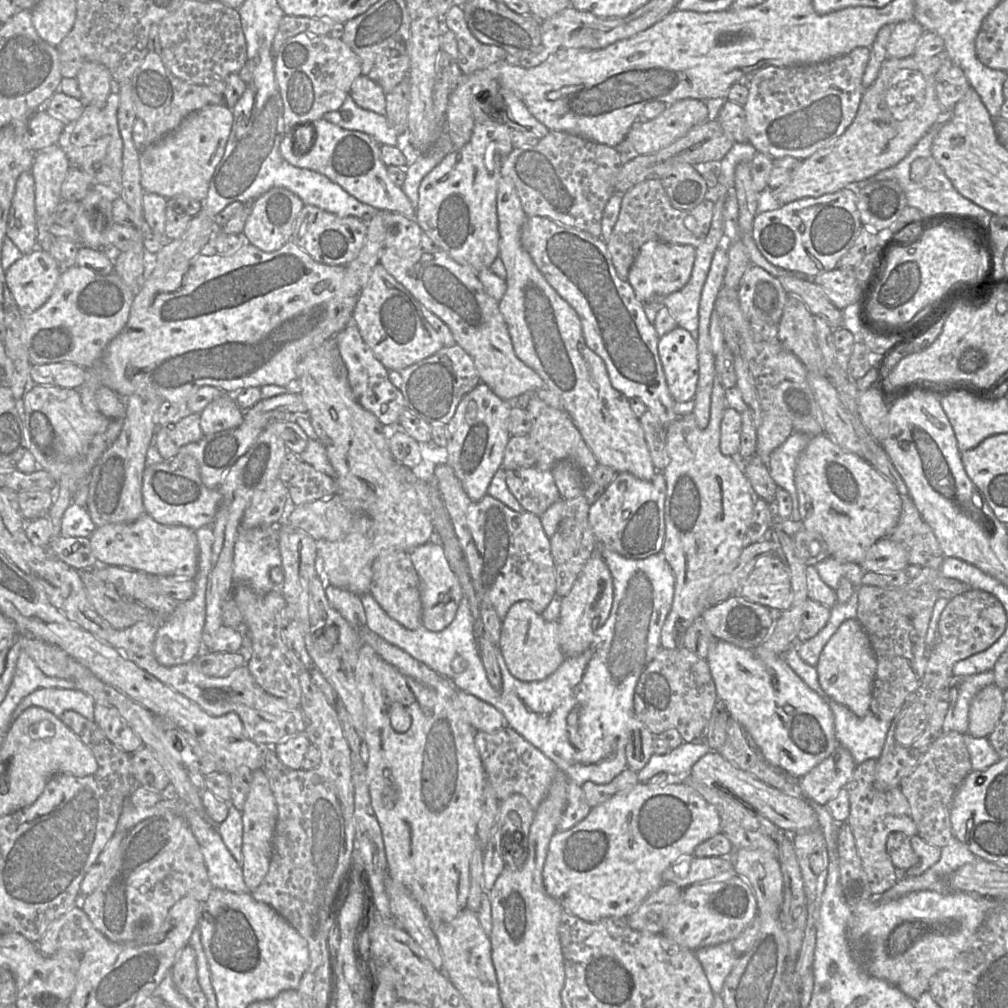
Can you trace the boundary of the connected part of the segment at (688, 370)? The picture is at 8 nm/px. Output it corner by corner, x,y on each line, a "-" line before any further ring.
677,326
660,337
658,352
668,389
675,401
693,400
699,379
696,340
689,331

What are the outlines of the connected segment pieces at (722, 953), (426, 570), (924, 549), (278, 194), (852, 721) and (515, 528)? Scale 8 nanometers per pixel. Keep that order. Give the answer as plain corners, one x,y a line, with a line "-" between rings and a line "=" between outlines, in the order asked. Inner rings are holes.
732,941
706,946
696,951
710,987
715,995
720,995
723,984
738,963
741,955
733,947
=
431,542
407,552
418,574
422,603
422,626
436,632
445,629
454,620
460,602
464,598
457,575
451,569
439,542
=
909,495
902,497
898,524
885,538
905,545
909,563
913,565
940,568
946,558
933,530
923,520
=
274,187
268,190
251,204
242,232
246,242
265,252
280,249
291,241
295,220
304,206
303,201
286,188
=
832,701
829,704
835,715
837,740
850,751
856,765
868,759
878,760
891,722
882,721
873,714
858,717
842,704
=
448,464
434,467
433,481
464,551
477,593
494,607
500,620
514,603
522,600
528,601
536,613
541,615
556,594
556,576
550,538
543,529
540,517
527,511
516,512
489,495
477,502
472,501

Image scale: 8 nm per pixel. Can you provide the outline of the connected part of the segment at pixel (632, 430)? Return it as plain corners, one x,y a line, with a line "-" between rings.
504,177
498,183
497,216
499,258
506,269
507,285
506,293
499,302
499,310
507,324
515,355
543,379
548,389
559,396
563,409
573,419
599,465
609,466
618,473
629,472
641,480
651,480
656,469
646,444
644,430
630,407
630,399
612,386
604,361
586,345
579,316
547,282
524,249
521,233
528,216
514,186

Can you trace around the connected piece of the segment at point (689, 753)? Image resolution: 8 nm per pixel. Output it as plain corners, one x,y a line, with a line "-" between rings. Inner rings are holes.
704,740
684,742
667,754
653,754
647,764
637,772
640,783
648,783
649,779
659,772
667,774
689,775
693,765
705,754
712,751

